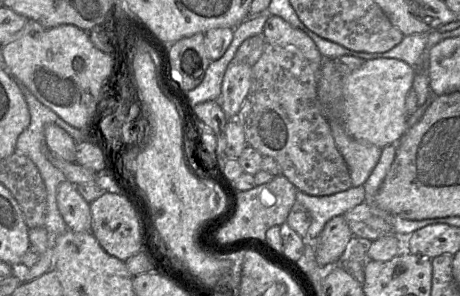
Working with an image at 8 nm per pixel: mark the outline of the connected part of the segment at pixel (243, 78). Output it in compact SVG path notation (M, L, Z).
M233 60L229 63L222 81L218 100L225 115L235 119L248 95L251 86L252 66Z

